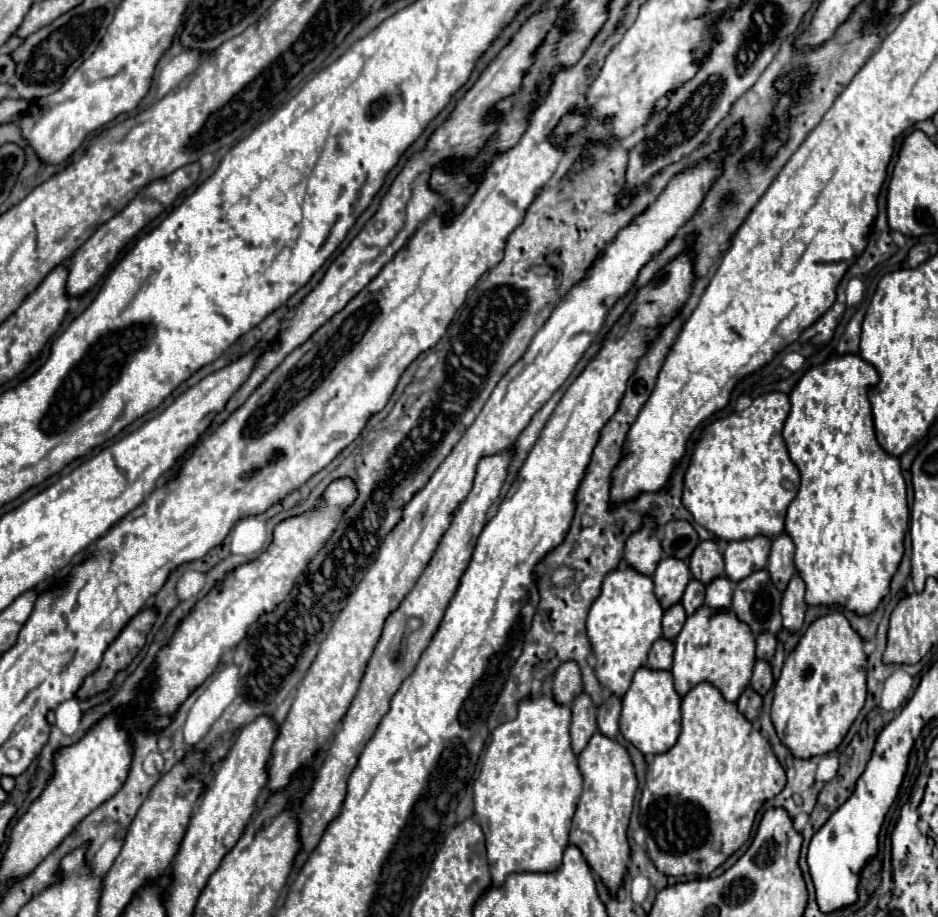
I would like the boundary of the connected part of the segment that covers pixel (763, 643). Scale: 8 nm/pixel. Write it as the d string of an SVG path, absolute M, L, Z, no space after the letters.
M765 631L765 635L757 635L757 659L771 661L775 655L775 647L777 647L775 635L769 635L769 631Z

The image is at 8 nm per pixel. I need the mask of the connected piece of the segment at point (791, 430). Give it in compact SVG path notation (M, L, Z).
M845 353L845 355L833 355L829 357L823 365L811 367L793 387L793 391L789 393L789 401L791 401L791 411L789 417L785 421L783 427L783 439L787 443L789 449L789 457L793 459L793 463L797 465L799 473L801 473L801 487L797 497L791 501L787 515L785 515L785 531L787 535L793 539L795 543L795 567L797 573L803 577L805 581L805 603L807 605L843 605L851 611L855 611L857 615L867 615L871 611L877 609L879 601L889 593L889 583L893 573L897 571L897 565L903 557L903 539L909 527L909 507L907 507L907 495L905 495L905 481L901 475L901 467L899 467L899 459L889 455L875 439L875 431L873 431L873 415L871 415L871 403L867 397L869 387L877 385L877 371L873 371L873 367L869 367L869 363L865 363L865 359L861 359L861 355L853 355L853 353Z

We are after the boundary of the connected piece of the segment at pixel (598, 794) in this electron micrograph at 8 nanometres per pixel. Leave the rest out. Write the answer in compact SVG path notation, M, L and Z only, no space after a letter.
M597 731L589 739L587 747L579 753L579 771L583 775L583 793L573 815L569 843L581 849L589 867L615 895L629 863L627 825L637 793L635 769L627 749L615 739L609 739Z

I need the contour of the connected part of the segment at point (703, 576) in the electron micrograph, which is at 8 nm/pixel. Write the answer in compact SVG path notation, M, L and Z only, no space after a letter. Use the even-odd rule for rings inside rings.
M713 539L701 541L693 555L689 557L689 569L695 579L701 583L709 583L711 579L723 575L723 555L719 553L719 547Z

